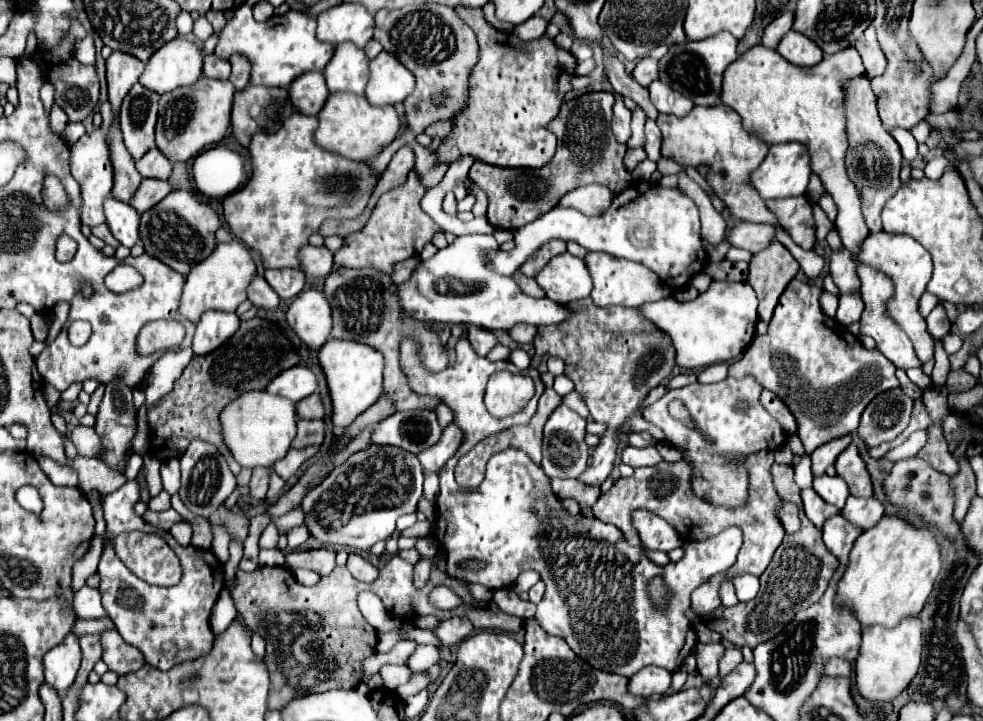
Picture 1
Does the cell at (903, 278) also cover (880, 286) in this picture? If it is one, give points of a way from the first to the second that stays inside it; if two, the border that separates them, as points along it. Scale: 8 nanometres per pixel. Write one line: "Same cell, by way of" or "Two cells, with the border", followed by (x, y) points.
Two cells, with the border (857, 258), (871, 265), (874, 269), (879, 269), (882, 273), (886, 273), (894, 282), (895, 293), (893, 299), (888, 303), (888, 313), (908, 335)

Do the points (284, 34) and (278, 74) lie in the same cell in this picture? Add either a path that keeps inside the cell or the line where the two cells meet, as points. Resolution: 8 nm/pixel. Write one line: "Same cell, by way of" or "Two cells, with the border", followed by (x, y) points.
Same cell, by way of (276, 54)

